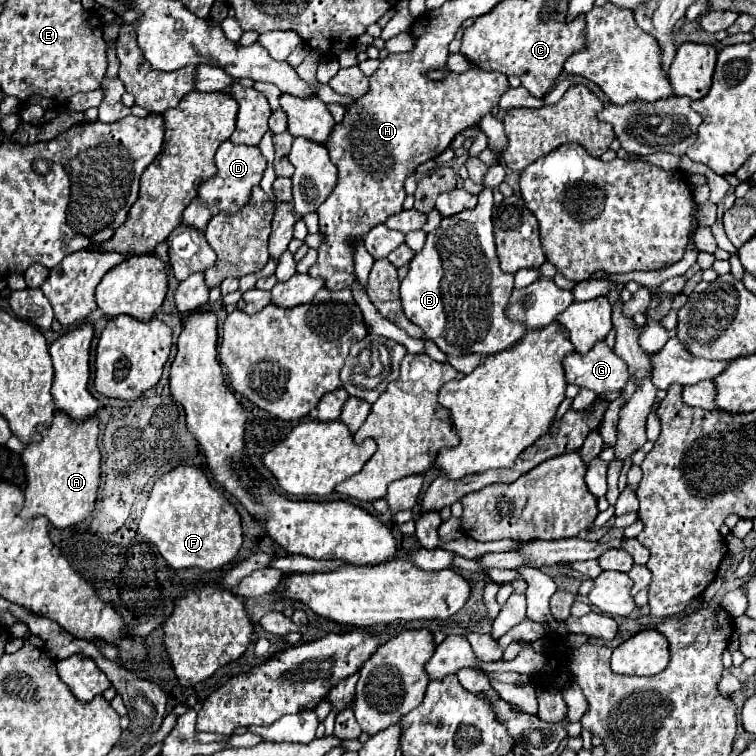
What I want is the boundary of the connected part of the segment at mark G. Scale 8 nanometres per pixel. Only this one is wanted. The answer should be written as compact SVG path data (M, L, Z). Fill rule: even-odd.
M604 341L596 343L588 353L568 353L564 359L566 381L580 389L590 389L598 397L620 393L628 383L628 365L606 347Z

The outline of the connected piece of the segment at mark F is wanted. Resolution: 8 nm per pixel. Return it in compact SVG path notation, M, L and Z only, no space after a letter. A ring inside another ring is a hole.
M180 465L154 483L138 529L156 543L172 569L218 569L230 563L242 545L240 515L222 492L210 485L208 477L192 465Z

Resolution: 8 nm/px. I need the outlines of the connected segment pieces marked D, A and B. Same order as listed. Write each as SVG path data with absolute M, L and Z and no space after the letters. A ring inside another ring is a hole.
M224 141L220 145L220 149L216 151L216 167L218 167L218 173L204 181L198 189L198 199L204 201L204 205L210 209L212 215L218 215L218 213L226 213L226 215L234 215L238 213L250 199L250 193L252 193L252 187L260 183L268 163L266 159L262 157L260 149L258 147L248 147L248 145L232 145L230 141Z
M54 411L50 427L40 427L42 441L30 443L22 451L26 467L26 501L22 507L24 517L46 515L54 527L70 527L84 521L96 503L100 485L100 451L98 451L98 417L82 421L68 419L64 411Z
M484 187L478 193L476 209L462 211L452 217L444 217L442 223L428 233L424 249L414 255L410 263L408 275L402 279L400 285L400 301L406 317L422 327L426 339L432 339L444 353L448 355L492 355L496 351L504 351L512 347L520 335L524 335L526 327L520 323L512 323L504 315L504 307L508 295L514 287L514 275L508 275L500 269L500 261L494 247L494 233L492 233L492 189Z

